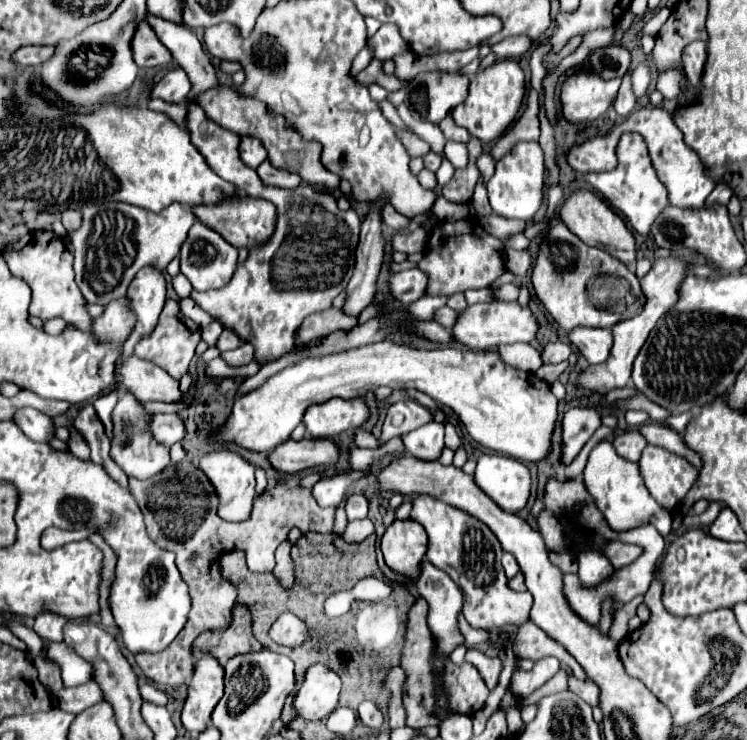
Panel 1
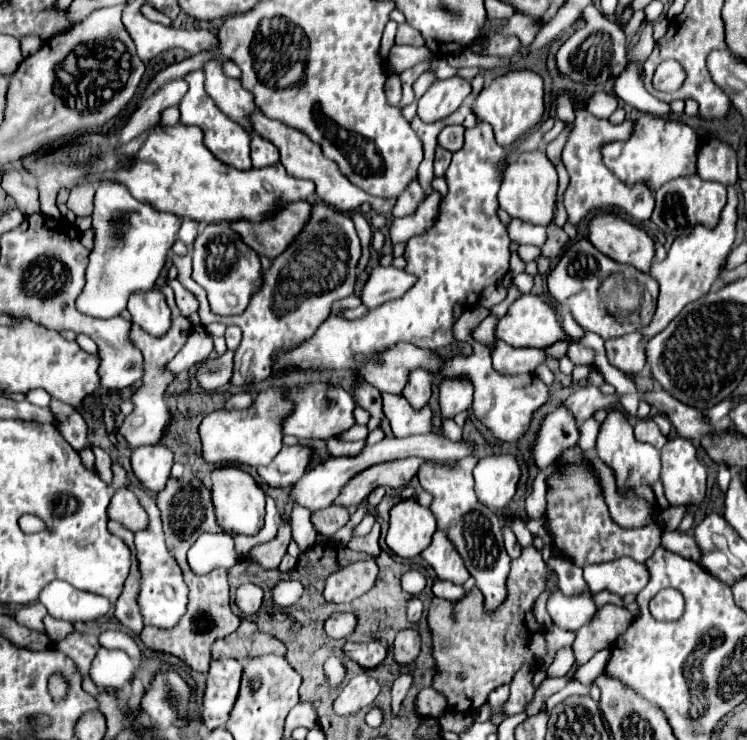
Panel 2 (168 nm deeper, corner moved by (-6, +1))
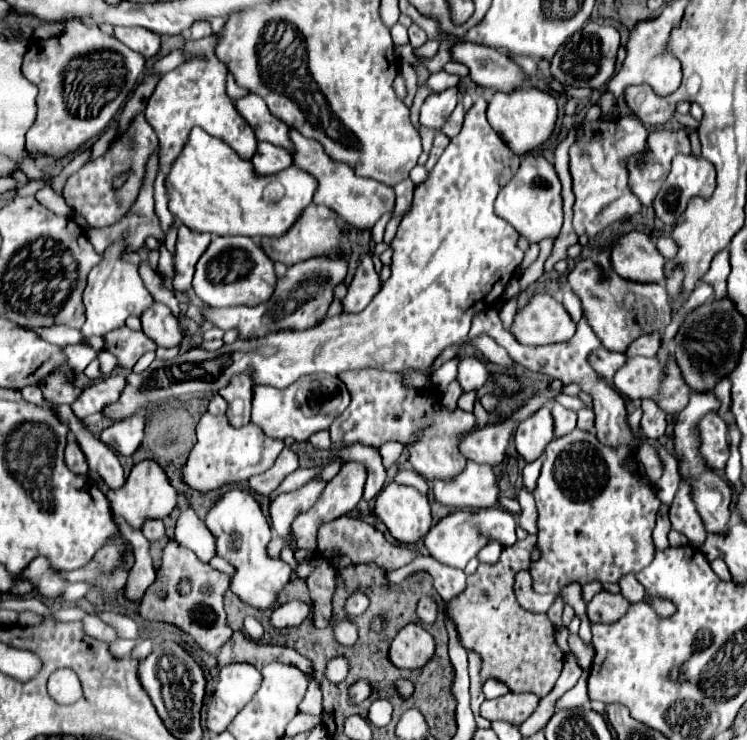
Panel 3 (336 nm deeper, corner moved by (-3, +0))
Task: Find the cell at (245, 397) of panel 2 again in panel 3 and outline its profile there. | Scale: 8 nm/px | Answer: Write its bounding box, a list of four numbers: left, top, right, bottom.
[207,393,227,415]

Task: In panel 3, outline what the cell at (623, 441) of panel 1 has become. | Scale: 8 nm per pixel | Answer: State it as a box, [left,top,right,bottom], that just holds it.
[641,399,667,439]

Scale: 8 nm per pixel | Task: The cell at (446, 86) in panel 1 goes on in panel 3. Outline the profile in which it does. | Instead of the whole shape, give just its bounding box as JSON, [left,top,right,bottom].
[421,87,459,131]

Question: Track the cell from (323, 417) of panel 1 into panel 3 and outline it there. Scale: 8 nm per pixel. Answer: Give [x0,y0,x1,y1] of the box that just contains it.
[251,375,351,441]

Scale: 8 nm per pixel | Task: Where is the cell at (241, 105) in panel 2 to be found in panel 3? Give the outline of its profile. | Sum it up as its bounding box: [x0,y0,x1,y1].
[235,93,293,151]

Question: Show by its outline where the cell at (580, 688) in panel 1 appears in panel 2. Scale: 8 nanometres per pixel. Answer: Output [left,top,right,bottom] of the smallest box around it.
[572,606,632,666]

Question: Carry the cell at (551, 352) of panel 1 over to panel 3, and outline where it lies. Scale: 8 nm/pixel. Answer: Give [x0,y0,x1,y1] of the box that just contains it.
[589,349,627,385]

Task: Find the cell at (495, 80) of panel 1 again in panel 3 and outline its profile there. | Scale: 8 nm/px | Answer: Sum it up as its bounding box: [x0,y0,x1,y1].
[487,87,557,157]

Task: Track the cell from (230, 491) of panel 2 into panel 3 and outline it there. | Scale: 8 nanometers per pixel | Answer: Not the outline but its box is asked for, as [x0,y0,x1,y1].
[207,489,291,611]

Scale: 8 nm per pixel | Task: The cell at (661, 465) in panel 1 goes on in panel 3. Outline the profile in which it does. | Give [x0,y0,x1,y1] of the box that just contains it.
[669,481,707,547]

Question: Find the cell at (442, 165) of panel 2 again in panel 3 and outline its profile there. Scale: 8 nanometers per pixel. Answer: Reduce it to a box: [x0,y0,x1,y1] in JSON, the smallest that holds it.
[425,131,449,171]

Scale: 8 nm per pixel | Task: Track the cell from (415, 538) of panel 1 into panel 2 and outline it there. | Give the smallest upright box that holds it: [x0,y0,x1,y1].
[386,498,436,558]

